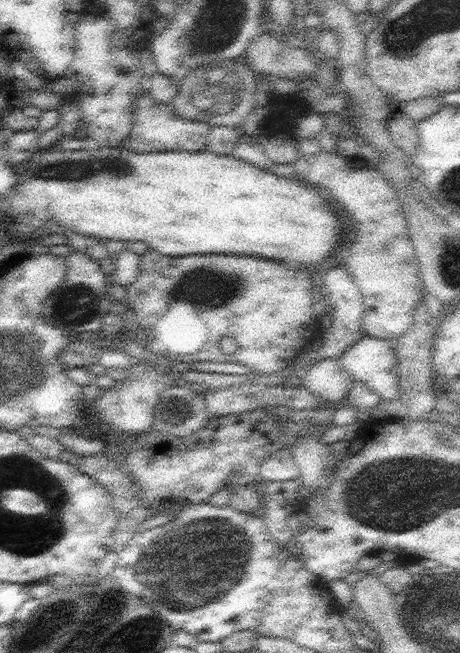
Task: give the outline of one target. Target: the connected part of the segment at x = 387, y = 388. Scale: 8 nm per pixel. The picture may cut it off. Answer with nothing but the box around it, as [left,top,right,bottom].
[339,336,399,402]

